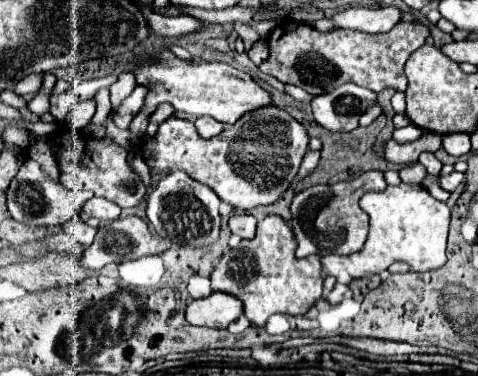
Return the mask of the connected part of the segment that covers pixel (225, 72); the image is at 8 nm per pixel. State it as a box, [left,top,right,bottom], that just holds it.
[131,51,273,137]

